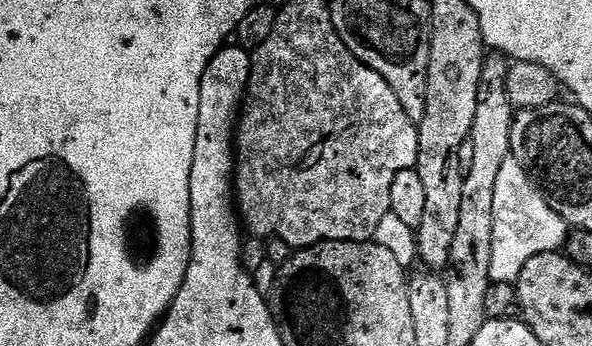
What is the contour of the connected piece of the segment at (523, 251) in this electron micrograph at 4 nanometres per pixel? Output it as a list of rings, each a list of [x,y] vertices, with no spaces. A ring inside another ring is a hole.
[[[514,158],[502,161],[502,169],[498,172],[498,186],[494,188],[494,253],[490,257],[490,273],[493,283],[515,284],[516,279],[526,269],[526,261],[530,257],[538,257],[538,253],[560,251],[565,246],[570,234],[570,228],[564,219],[544,199],[544,195],[537,189],[532,178],[518,165]]]

